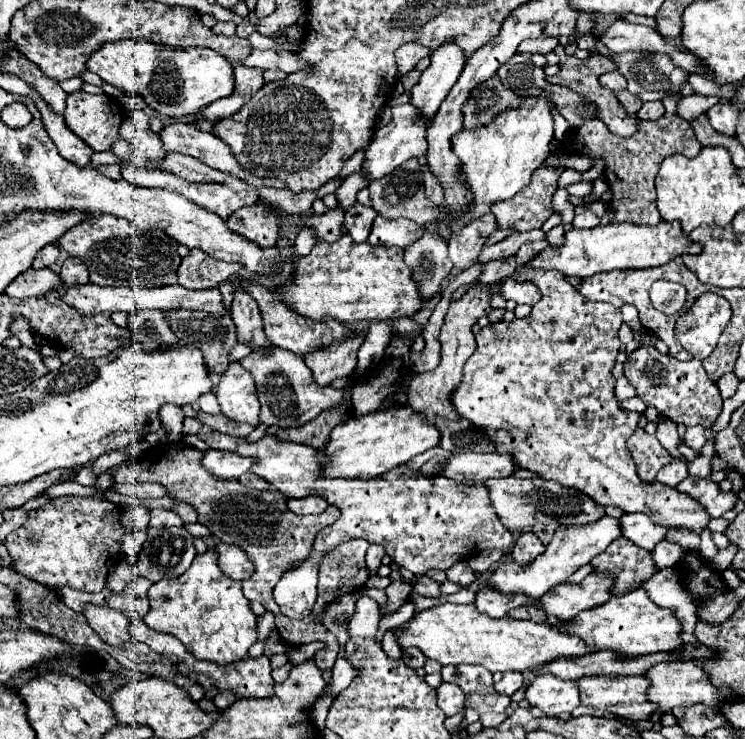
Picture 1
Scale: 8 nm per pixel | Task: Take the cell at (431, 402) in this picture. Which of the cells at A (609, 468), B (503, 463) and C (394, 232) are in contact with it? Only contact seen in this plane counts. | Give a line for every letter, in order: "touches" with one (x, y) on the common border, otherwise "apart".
A: touches (456, 409)
B: touches (474, 452)
C: apart

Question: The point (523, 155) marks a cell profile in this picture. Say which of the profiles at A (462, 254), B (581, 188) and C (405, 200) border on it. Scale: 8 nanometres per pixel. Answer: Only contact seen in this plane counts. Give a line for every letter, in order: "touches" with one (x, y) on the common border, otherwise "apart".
A: touches (466, 223)
B: apart
C: touches (433, 220)

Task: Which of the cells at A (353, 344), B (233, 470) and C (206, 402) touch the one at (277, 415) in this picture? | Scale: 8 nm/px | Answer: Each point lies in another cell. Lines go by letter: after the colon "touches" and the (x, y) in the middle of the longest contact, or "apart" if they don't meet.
A: touches (311, 374)
B: apart
C: apart

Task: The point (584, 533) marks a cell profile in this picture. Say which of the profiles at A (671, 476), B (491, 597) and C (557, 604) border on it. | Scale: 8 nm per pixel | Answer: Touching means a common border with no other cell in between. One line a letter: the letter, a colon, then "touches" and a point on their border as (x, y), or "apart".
A: apart
B: touches (511, 593)
C: touches (551, 588)

